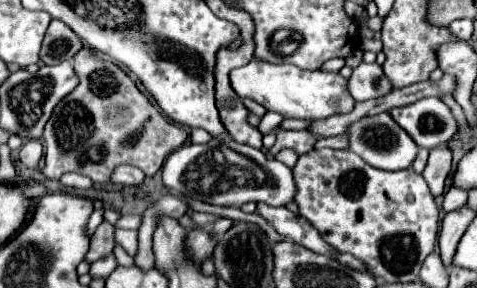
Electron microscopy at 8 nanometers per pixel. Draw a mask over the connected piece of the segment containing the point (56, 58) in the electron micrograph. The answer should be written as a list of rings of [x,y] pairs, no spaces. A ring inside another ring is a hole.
[[[53,19],[41,47],[41,61],[45,65],[69,61],[81,47],[83,41],[79,39],[79,35],[75,35],[67,25],[63,25],[63,21]]]

